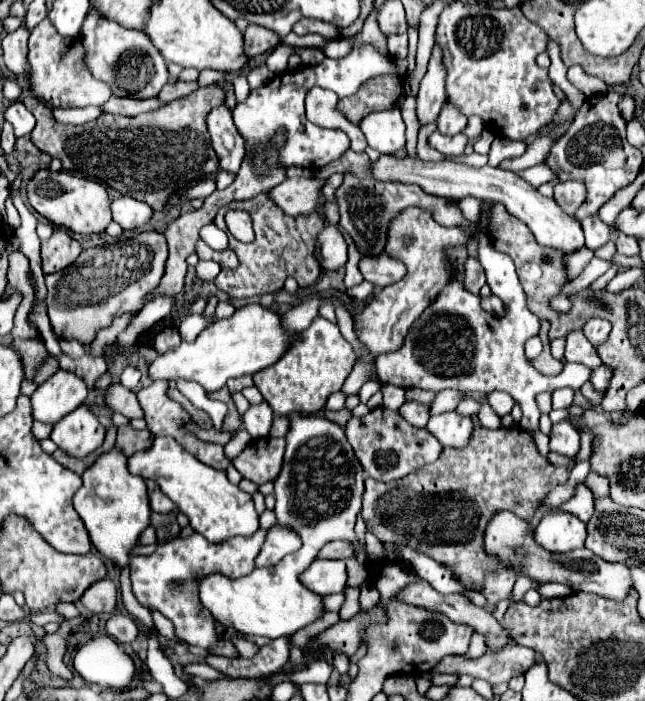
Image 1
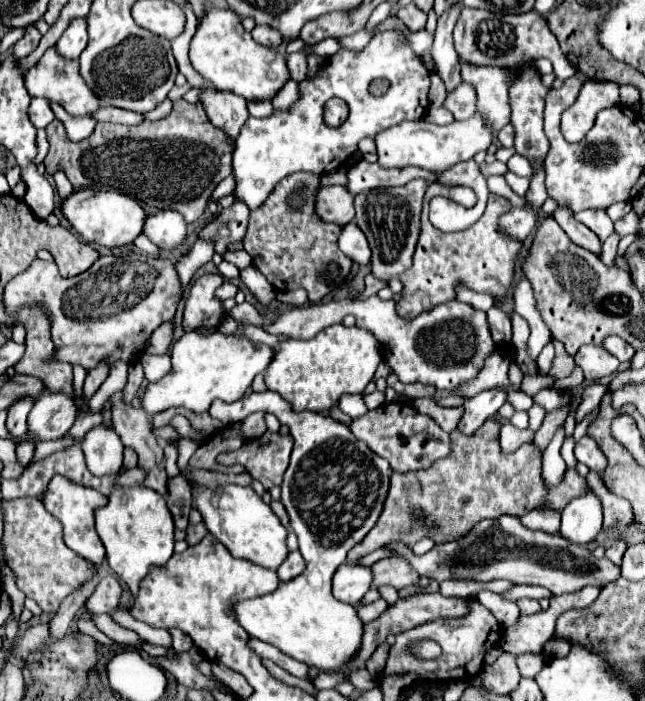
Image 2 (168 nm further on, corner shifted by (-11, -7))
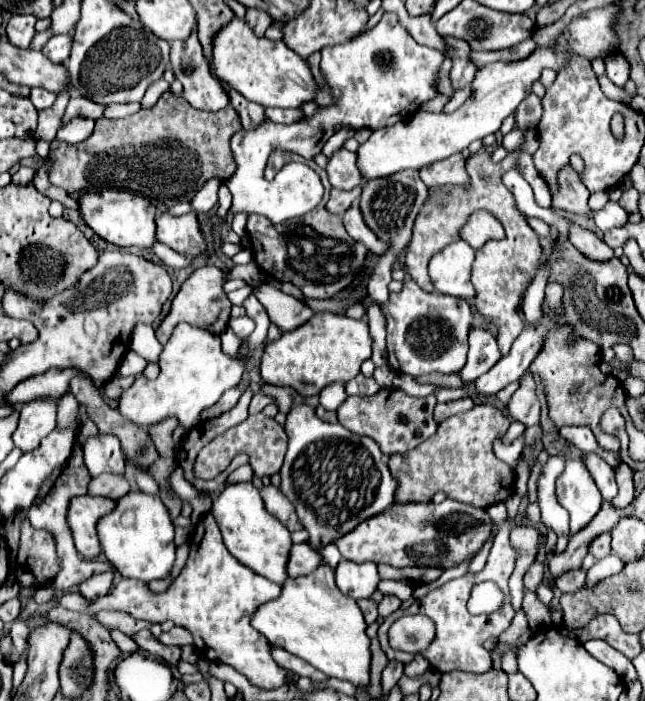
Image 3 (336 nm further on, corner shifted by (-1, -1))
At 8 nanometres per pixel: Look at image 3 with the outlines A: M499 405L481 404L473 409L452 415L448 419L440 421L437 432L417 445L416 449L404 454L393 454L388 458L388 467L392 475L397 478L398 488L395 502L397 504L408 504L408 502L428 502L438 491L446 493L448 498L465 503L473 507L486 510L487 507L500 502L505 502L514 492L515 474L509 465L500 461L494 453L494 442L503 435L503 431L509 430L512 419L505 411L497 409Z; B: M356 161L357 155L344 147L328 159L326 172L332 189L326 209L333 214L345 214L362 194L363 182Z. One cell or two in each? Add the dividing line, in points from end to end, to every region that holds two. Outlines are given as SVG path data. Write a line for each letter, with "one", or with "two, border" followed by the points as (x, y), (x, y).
A: one
B: two, border (362, 184), (359, 183), (347, 190), (336, 187), (332, 188)

